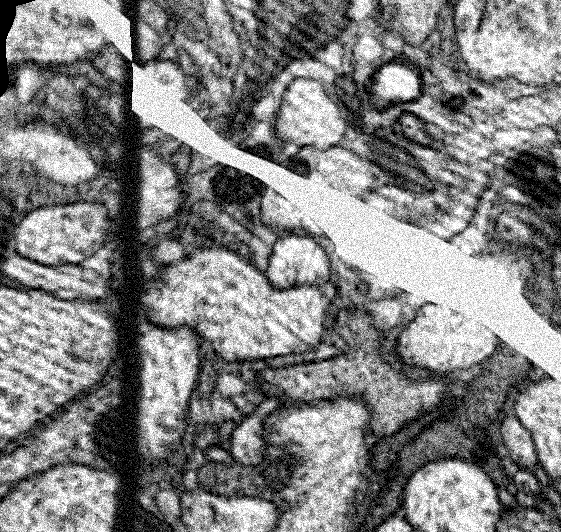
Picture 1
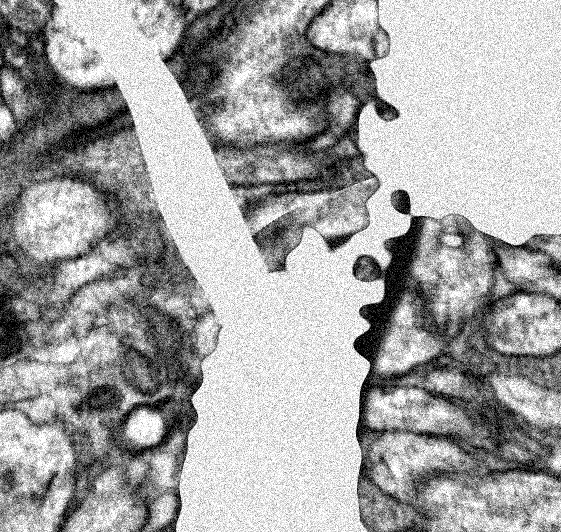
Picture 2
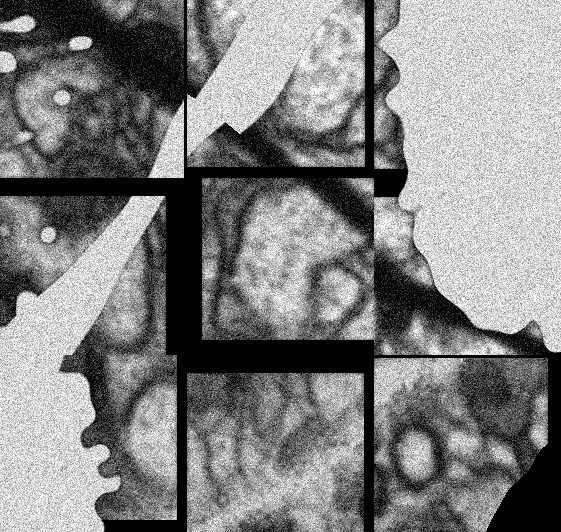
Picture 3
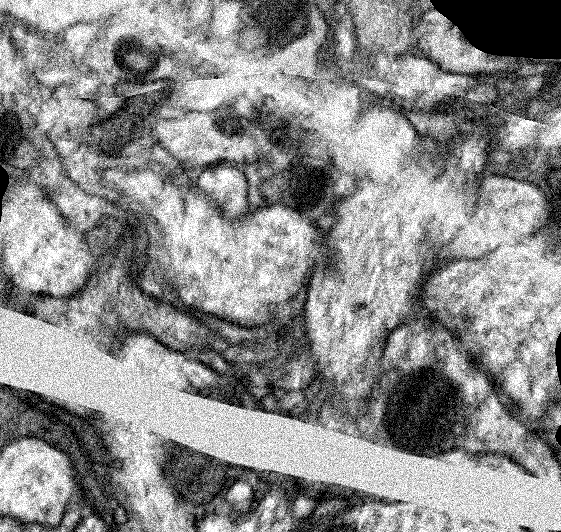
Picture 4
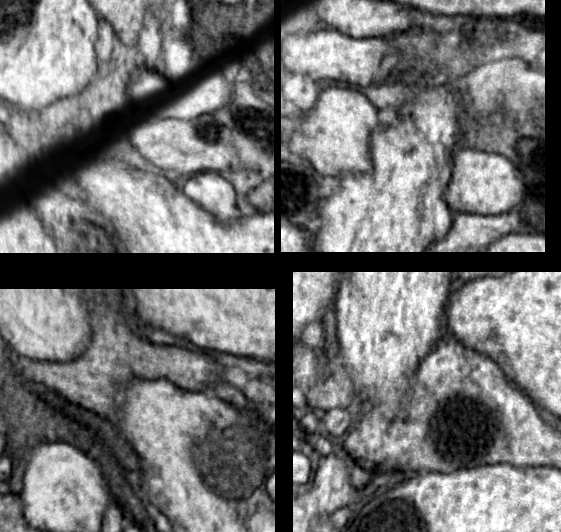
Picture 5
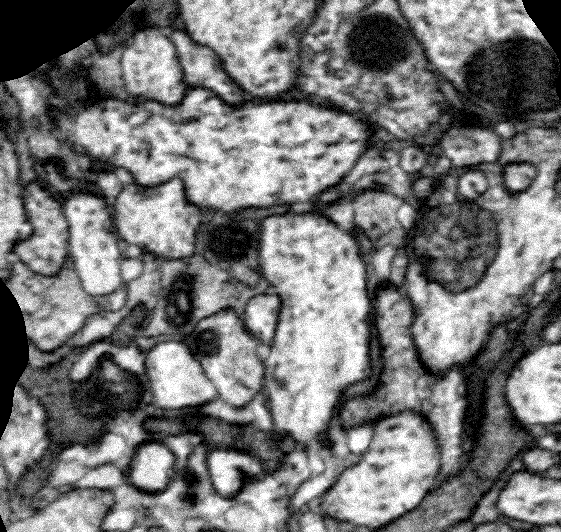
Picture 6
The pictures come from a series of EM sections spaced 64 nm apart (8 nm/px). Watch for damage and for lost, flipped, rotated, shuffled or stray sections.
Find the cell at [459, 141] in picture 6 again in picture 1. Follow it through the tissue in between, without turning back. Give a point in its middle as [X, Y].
[225, 530]

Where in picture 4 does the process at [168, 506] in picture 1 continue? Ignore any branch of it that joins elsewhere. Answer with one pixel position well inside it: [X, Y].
[302, 506]

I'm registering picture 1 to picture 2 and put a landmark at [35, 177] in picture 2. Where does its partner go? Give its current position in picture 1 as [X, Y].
[489, 364]

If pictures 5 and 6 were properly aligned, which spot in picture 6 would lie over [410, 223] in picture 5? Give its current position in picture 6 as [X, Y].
[212, 123]

